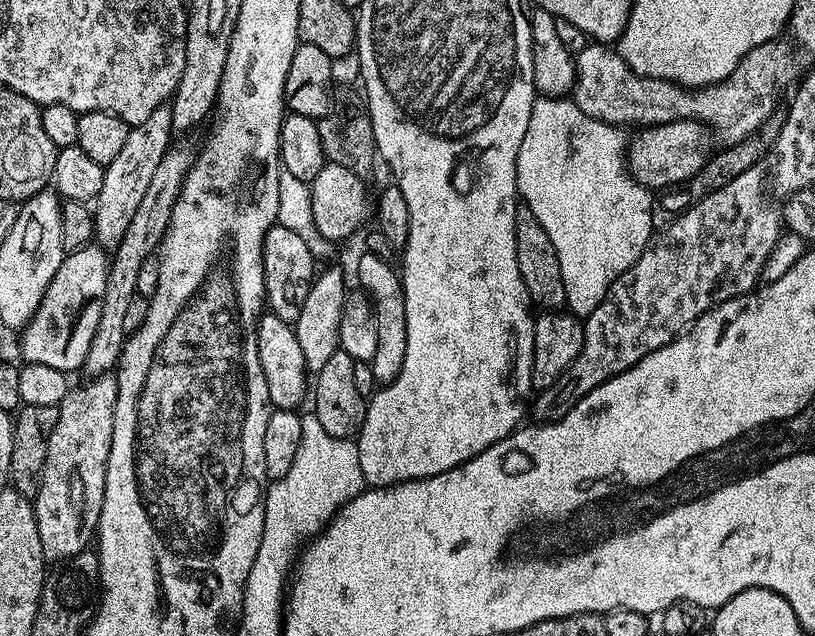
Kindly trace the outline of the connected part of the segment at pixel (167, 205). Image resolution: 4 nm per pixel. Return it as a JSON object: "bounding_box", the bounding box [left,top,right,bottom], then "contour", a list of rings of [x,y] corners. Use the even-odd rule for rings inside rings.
{"bounding_box":[83,145,193,377],"contour":[[[171,145],[158,164],[149,189],[142,196],[138,210],[134,210],[134,218],[130,218],[130,226],[126,226],[126,234],[122,234],[122,242],[111,253],[106,278],[106,292],[100,300],[102,314],[98,318],[98,330],[94,330],[94,342],[90,342],[90,350],[86,353],[83,371],[89,377],[101,376],[104,372],[115,369],[120,363],[120,350],[124,347],[128,328],[128,311],[132,308],[132,299],[137,299],[138,276],[145,265],[144,260],[157,251],[160,238],[172,213],[172,207],[180,193],[186,173],[192,166],[193,149],[186,146]]]}

